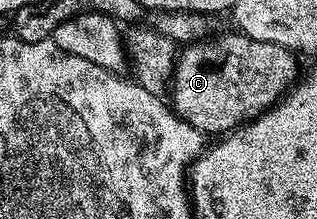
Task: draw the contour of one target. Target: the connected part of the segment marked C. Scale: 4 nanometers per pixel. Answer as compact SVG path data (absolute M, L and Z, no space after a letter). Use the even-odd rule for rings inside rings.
M239 31L214 35L187 44L177 54L170 105L205 135L226 135L280 101L297 80L297 56L288 47L254 41Z

